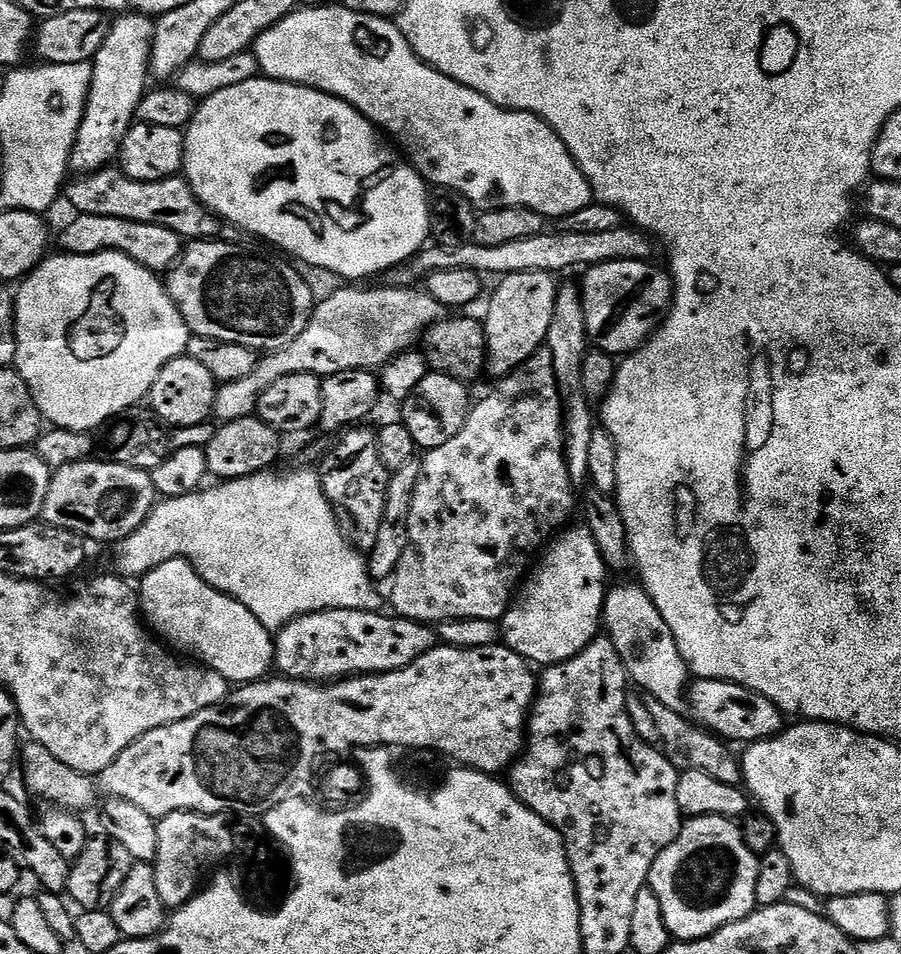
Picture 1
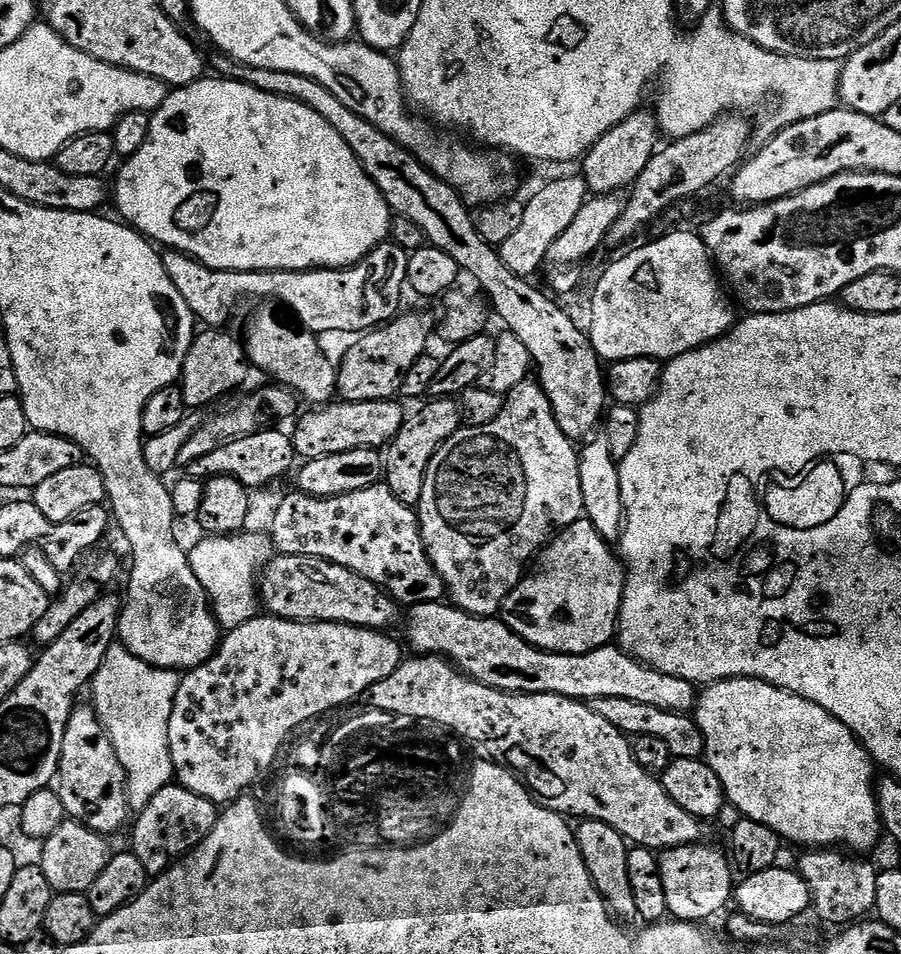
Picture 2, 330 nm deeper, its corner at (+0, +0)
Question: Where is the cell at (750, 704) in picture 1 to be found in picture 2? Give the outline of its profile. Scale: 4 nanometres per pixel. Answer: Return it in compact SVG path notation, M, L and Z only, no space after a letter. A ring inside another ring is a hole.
M448 602L417 604L409 612L412 613L408 616L408 640L412 643L413 653L442 656L455 664L465 676L470 676L479 684L485 684L499 692L514 692L517 696L554 694L581 702L591 702L598 698L630 698L630 702L642 702L646 706L658 706L658 710L685 714L695 709L698 699L697 685L641 664L619 646L595 648L571 656L565 652L548 652L545 648L536 648L525 642L514 630L510 630L510 626L506 626L503 619L472 616L461 608L452 607Z

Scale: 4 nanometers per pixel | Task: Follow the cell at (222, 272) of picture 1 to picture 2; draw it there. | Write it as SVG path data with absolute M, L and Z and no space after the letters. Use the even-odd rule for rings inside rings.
M260 302L255 305L256 313L244 328L242 343L253 369L261 368L268 376L276 376L275 383L291 388L308 406L323 406L333 403L337 395L336 369L334 360L324 353L313 333L299 327L288 328L289 317L279 316L281 305L275 302Z

